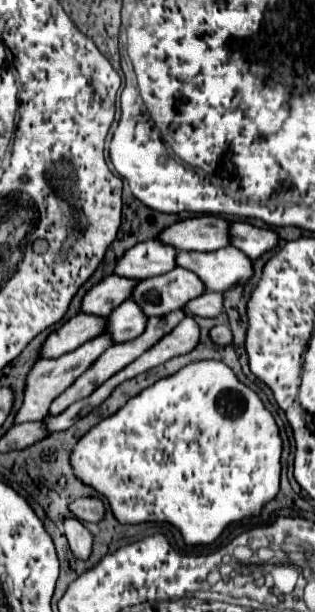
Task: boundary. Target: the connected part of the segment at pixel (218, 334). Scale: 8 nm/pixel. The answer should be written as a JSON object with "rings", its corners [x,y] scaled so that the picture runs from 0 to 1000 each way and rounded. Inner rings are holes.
{"rings":[[[683,531],[670,541],[663,541],[663,551],[676,560],[689,564],[727,564],[733,560],[733,538],[721,531]]]}

